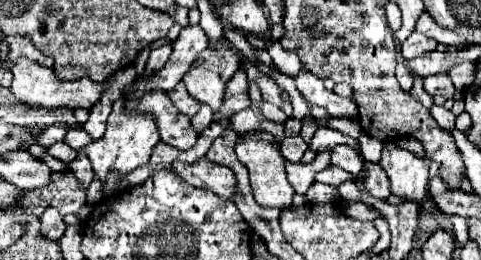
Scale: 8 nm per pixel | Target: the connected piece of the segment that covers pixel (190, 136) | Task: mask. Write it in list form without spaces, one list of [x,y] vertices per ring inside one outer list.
[[[152,90],[145,93],[142,98],[126,100],[126,106],[130,110],[152,112],[156,116],[162,142],[180,150],[190,150],[196,144],[198,134],[192,130],[190,118],[186,118],[184,114],[180,116],[180,112],[174,108],[166,92]]]

